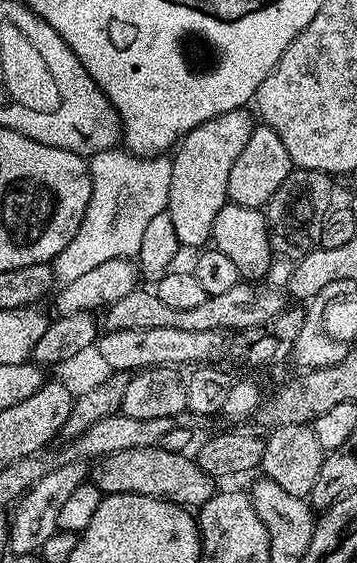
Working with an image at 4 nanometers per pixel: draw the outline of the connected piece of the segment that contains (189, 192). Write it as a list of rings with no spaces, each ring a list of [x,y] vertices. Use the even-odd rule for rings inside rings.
[[[244,108],[222,112],[222,116],[214,116],[198,124],[198,128],[180,139],[171,155],[172,171],[167,212],[181,247],[204,248],[209,245],[214,216],[218,216],[218,212],[228,201],[230,168],[234,168],[234,160],[242,156],[242,148],[246,148],[246,140],[250,140],[254,129],[253,115],[248,115],[248,112]]]

